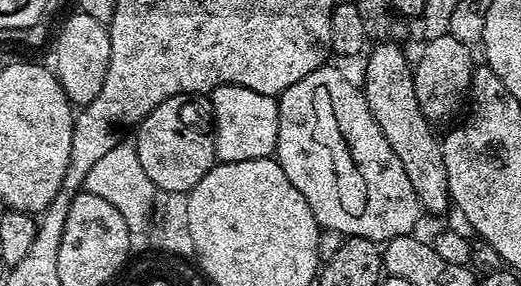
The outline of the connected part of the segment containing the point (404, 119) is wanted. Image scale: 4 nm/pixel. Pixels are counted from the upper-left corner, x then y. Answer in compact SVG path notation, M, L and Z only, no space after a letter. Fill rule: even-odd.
M377 42L372 45L373 53L365 64L365 101L375 122L379 122L379 130L383 130L383 138L387 138L391 150L399 154L399 162L403 162L403 170L407 170L411 186L415 186L422 209L426 213L443 214L449 209L451 201L441 141L438 133L433 133L434 125L425 117L423 110L419 110L419 98L415 98L413 85L413 64L405 57L404 50L393 43L397 42Z

